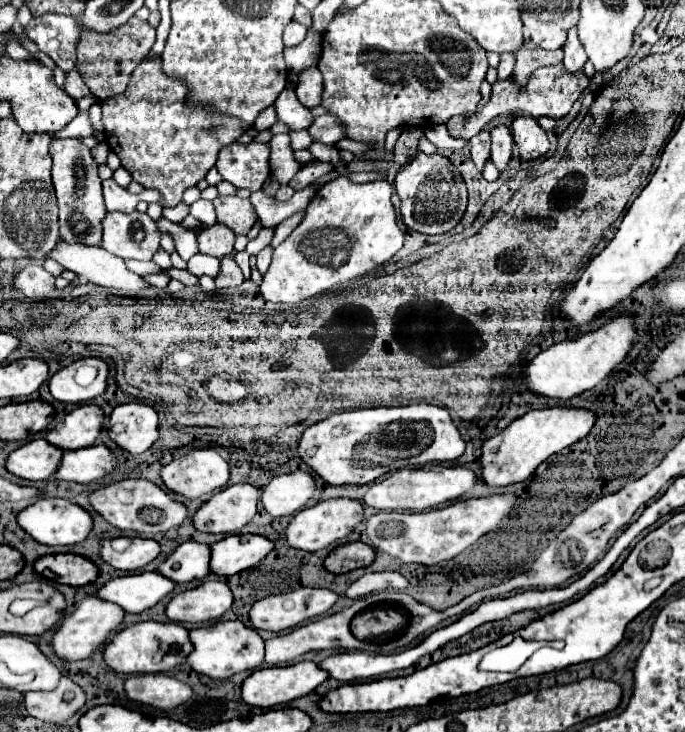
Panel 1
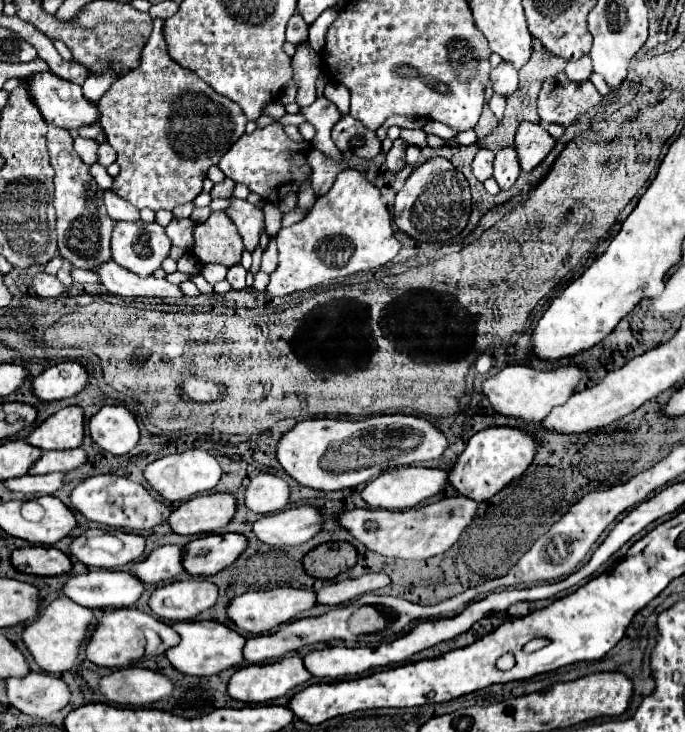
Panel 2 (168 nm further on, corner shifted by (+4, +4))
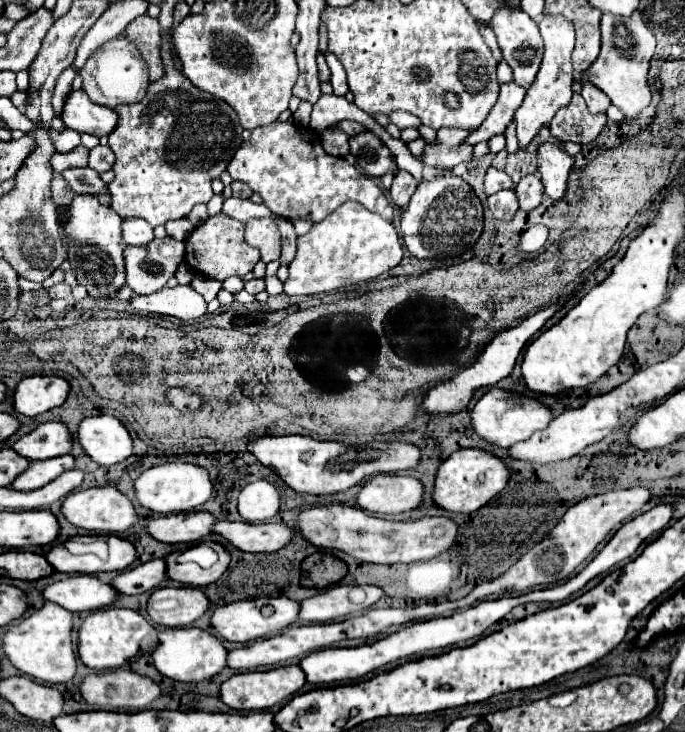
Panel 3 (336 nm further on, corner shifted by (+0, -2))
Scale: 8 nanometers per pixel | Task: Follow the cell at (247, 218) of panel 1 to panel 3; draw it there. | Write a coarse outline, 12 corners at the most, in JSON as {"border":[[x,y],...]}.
{"border":[[273,219],[247,221],[245,241],[269,263],[281,255]]}

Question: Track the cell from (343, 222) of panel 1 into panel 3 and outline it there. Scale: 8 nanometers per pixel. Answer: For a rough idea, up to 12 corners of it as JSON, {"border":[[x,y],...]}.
{"border":[[347,201],[297,241],[287,295],[331,293],[403,259],[395,227]]}

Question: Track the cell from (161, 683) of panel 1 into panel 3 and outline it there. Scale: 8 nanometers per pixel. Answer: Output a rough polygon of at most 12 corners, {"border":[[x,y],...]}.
{"border":[[129,669],[89,673],[87,703],[139,711],[161,695]]}

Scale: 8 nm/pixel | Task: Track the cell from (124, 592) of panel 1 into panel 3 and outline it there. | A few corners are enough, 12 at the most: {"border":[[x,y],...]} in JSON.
{"border":[[93,575],[53,581],[45,601],[73,613],[97,611],[119,597]]}

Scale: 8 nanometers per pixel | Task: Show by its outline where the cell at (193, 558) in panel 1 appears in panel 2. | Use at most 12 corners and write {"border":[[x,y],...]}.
{"border":[[157,547],[133,575],[161,583],[183,575],[185,549]]}

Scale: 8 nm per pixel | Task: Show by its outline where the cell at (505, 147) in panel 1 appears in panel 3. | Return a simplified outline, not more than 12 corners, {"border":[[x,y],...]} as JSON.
{"border":[[537,175],[523,177],[517,187],[519,209],[531,211],[543,201]]}

